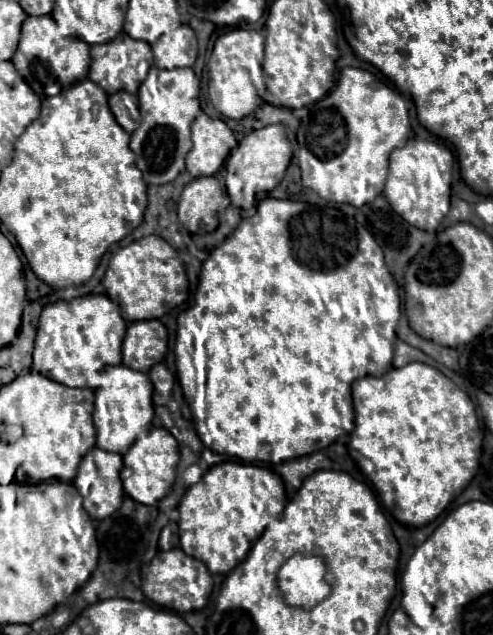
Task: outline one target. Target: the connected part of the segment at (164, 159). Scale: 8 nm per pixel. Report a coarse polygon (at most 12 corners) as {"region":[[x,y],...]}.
{"region":[[151,68],[131,150],[147,184],[185,170],[201,114],[191,68]]}

